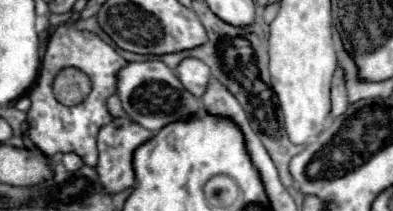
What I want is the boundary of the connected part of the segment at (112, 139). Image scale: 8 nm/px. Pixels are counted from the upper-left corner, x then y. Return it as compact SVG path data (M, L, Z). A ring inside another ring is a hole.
M114 118L108 126L104 126L98 134L98 150L100 150L100 160L98 160L98 176L106 188L106 192L122 192L124 188L132 188L136 184L136 174L134 174L134 152L138 146L148 142L152 138L152 132L146 132L140 124L130 122L128 118Z

